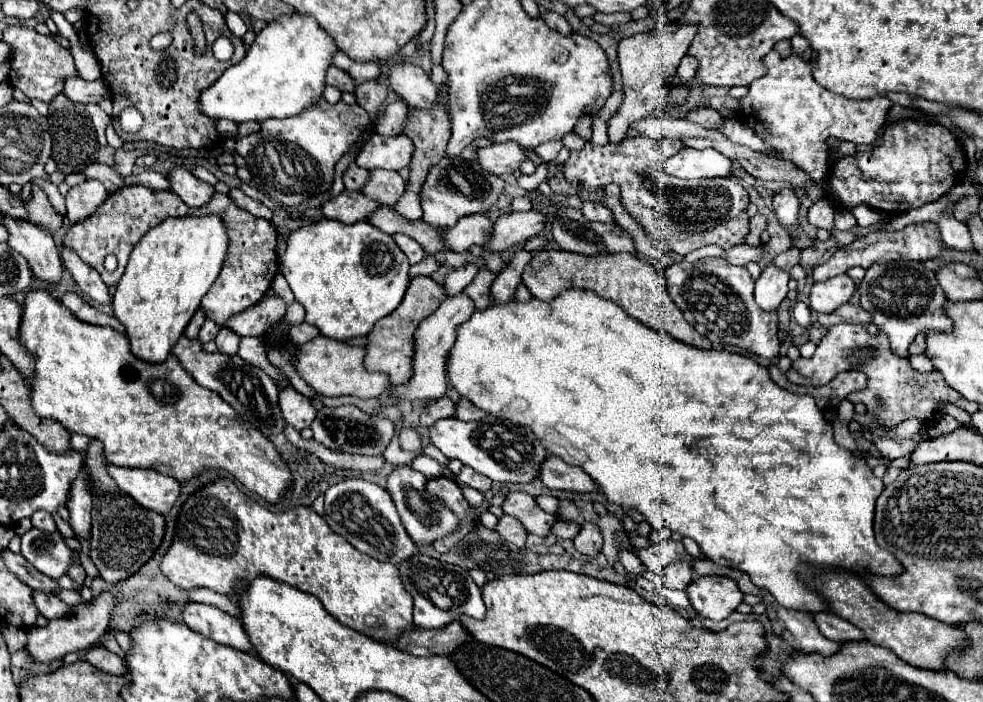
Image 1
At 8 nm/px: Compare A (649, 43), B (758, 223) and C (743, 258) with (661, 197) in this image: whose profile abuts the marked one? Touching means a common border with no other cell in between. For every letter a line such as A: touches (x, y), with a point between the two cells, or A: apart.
A: touches (618, 142)
B: touches (748, 231)
C: touches (734, 246)

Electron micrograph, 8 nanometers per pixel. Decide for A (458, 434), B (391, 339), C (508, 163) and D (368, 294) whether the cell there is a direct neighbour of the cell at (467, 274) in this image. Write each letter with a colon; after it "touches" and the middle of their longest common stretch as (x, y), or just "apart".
A: apart
B: touches (443, 290)
C: apart
D: apart

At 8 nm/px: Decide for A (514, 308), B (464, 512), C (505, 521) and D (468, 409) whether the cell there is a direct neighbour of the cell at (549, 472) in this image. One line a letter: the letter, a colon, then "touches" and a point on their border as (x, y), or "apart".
A: touches (576, 466)
B: apart
C: apart
D: apart

